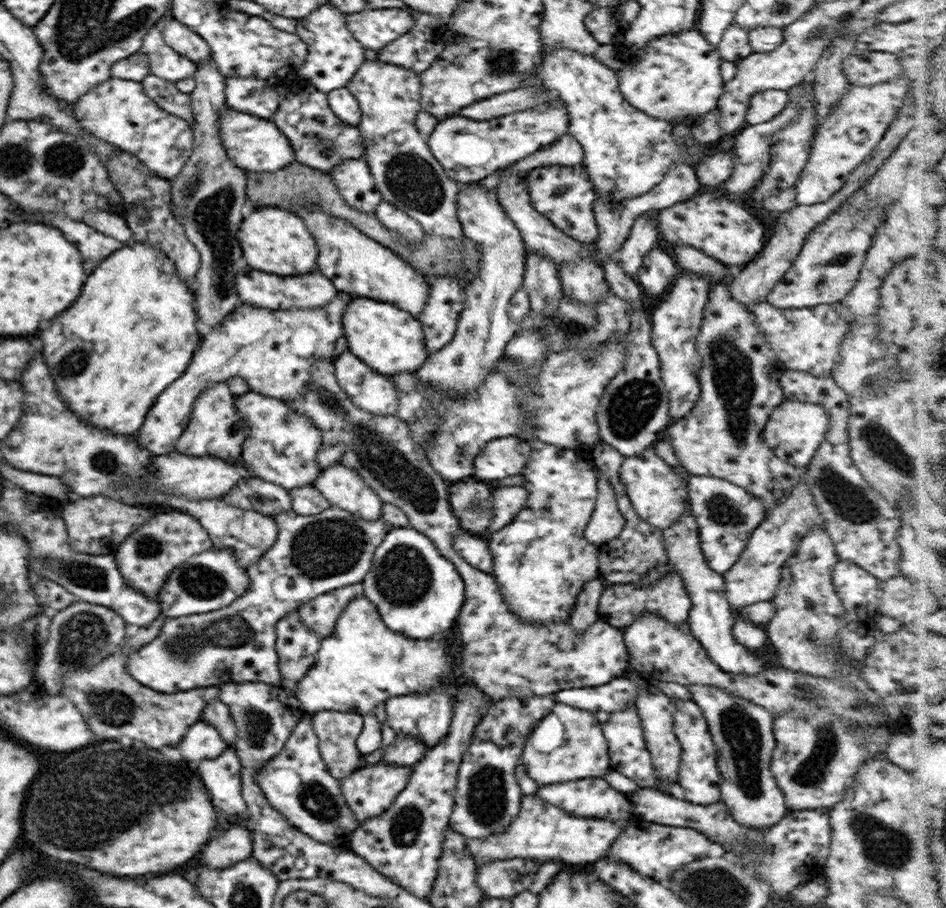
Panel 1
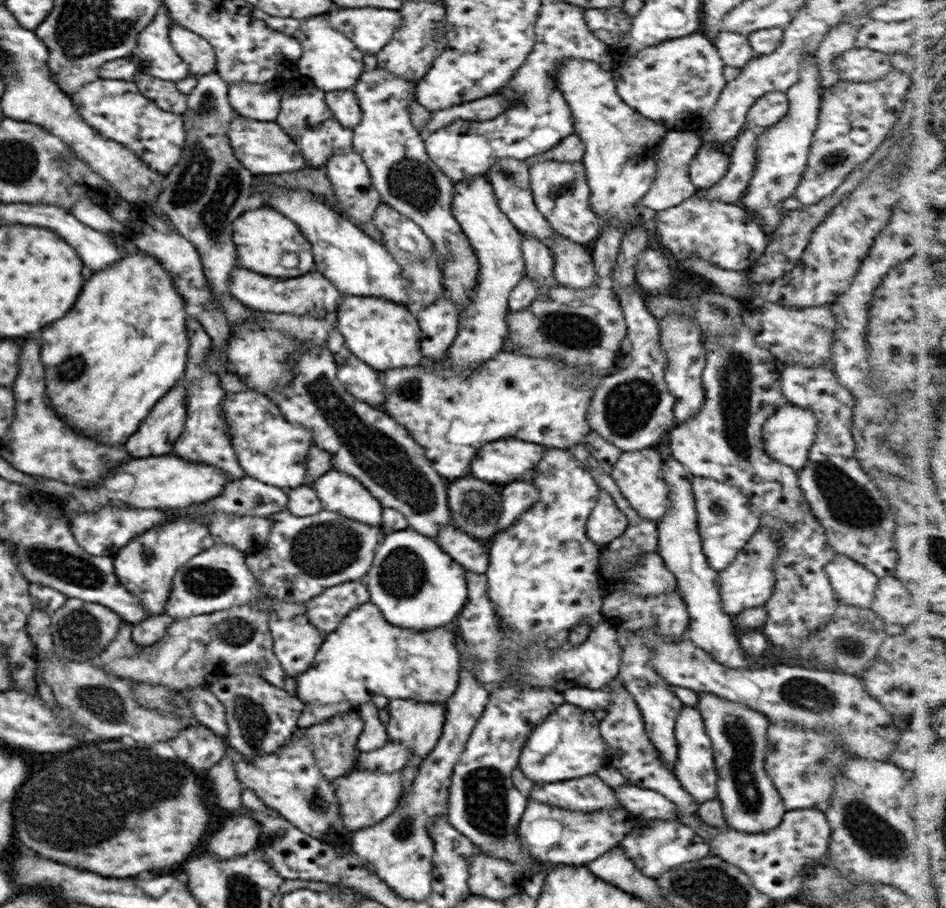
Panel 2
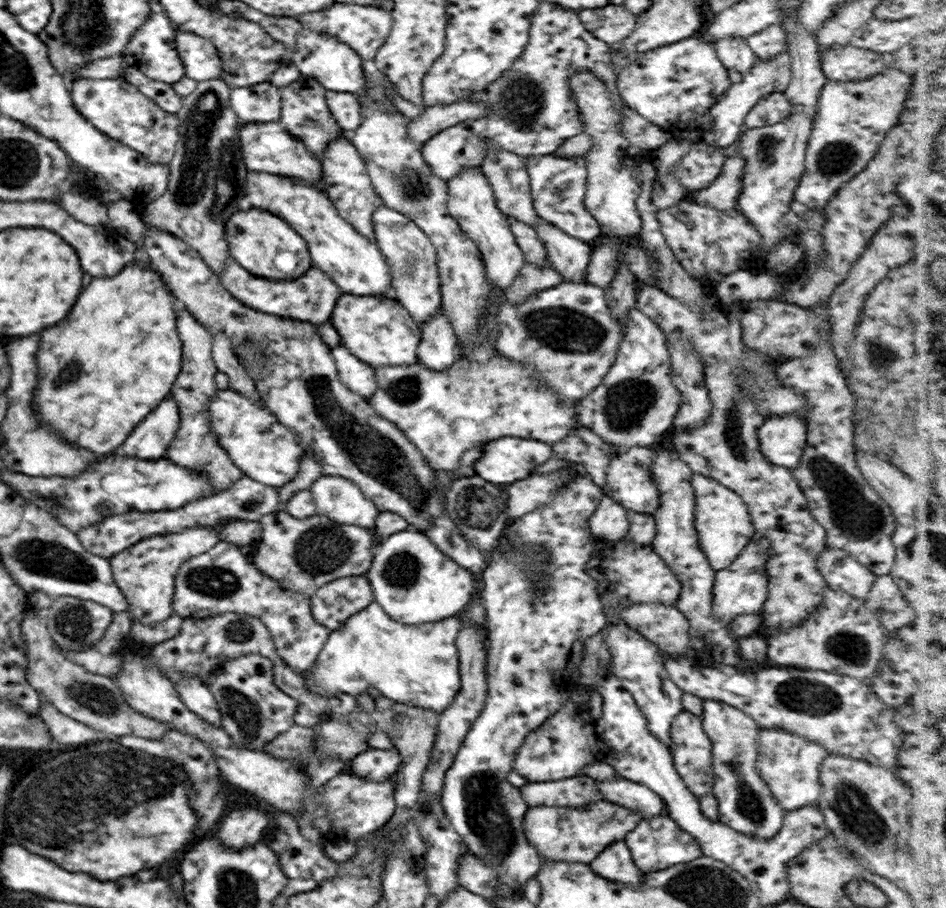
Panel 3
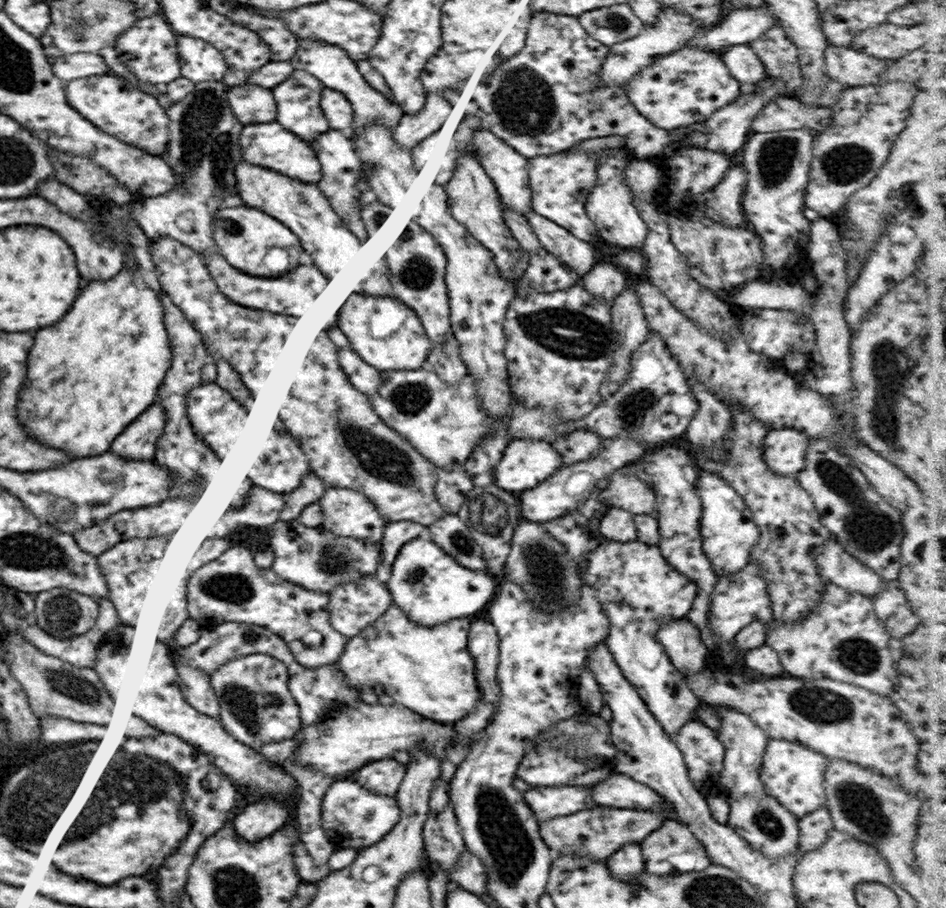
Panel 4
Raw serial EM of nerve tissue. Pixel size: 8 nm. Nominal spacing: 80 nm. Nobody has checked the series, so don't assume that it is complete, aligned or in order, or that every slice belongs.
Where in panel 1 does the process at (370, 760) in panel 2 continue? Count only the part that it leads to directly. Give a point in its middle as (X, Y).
(407, 750)

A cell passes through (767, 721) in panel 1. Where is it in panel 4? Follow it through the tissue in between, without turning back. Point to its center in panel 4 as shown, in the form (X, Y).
(768, 827)

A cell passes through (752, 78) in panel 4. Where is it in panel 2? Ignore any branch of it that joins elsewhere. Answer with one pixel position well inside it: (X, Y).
(734, 49)

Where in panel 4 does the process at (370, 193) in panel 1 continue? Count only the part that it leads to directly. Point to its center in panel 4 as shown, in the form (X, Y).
(342, 168)

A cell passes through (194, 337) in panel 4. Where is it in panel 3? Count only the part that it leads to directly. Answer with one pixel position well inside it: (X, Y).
(195, 447)

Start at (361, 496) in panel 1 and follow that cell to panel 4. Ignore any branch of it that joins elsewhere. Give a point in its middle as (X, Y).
(348, 514)

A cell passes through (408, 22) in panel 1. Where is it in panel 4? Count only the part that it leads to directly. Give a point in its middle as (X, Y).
(342, 22)

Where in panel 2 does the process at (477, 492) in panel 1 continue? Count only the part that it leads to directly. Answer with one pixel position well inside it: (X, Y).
(475, 506)

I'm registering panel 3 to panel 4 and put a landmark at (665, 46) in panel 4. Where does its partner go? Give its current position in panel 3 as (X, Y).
(661, 44)

